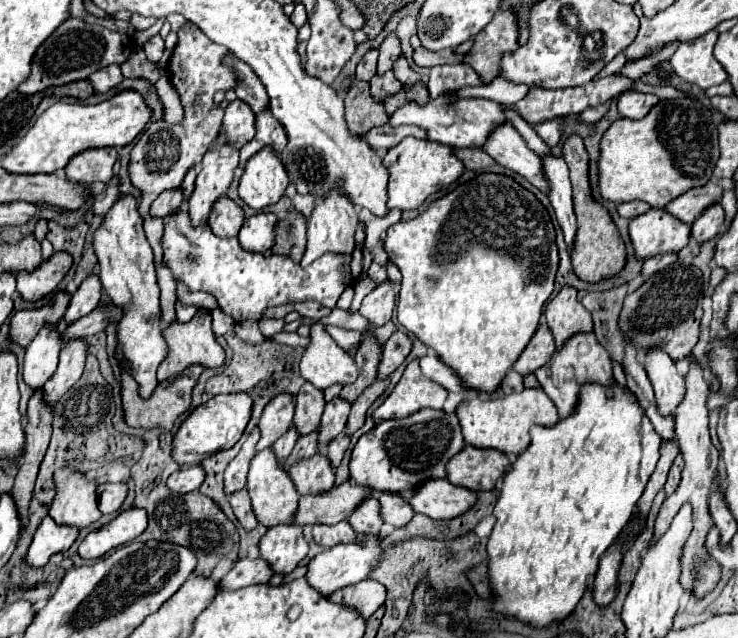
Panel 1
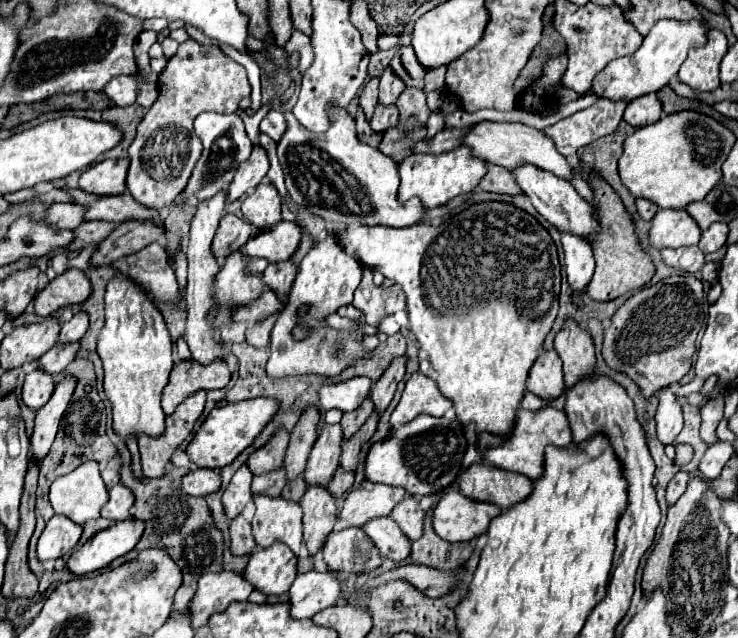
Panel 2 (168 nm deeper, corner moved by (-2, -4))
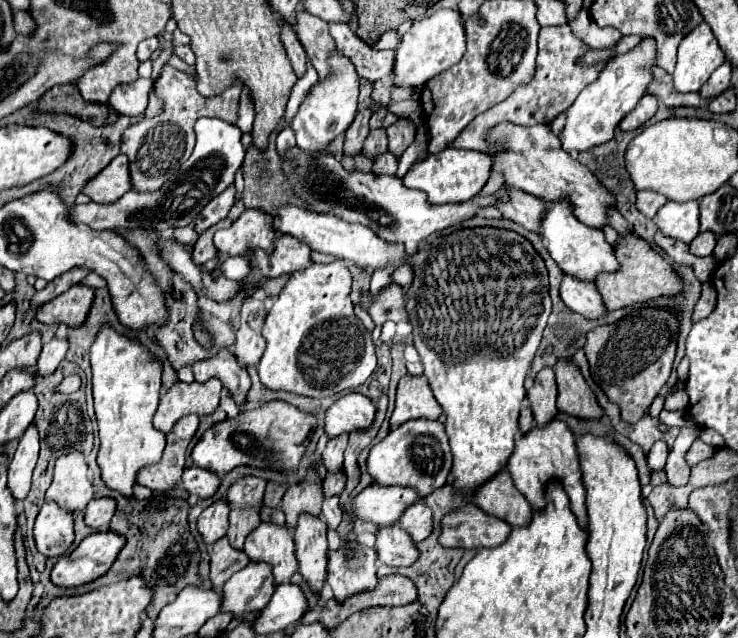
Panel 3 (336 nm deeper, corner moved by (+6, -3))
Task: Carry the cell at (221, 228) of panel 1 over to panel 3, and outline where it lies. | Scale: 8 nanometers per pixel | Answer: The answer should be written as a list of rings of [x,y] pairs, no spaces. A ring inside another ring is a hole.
[[[224,218],[224,220],[220,220],[218,224],[214,224],[212,228],[208,228],[206,232],[200,234],[200,238],[196,240],[196,244],[194,244],[194,248],[192,248],[192,260],[198,262],[198,266],[202,266],[202,264],[206,264],[208,260],[216,258],[216,248],[214,248],[214,244],[212,244],[212,236],[214,236],[216,230],[228,228],[230,224],[232,224],[232,220],[230,220],[230,218]]]

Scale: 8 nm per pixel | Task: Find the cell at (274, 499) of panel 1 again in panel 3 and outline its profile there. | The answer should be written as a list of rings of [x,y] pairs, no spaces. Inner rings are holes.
[[[260,524],[246,540],[244,554],[252,562],[266,562],[272,566],[274,584],[290,582],[298,570],[294,556],[294,538],[292,530],[276,524]]]

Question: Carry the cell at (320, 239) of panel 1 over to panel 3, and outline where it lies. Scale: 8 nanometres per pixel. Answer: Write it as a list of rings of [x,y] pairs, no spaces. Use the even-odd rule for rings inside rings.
[[[312,262],[306,270],[290,276],[288,284],[274,300],[272,310],[268,312],[262,334],[266,338],[266,350],[262,360],[258,362],[260,382],[268,390],[284,390],[310,398],[326,398],[334,394],[342,394],[344,390],[356,390],[376,368],[374,342],[370,332],[364,328],[362,320],[354,314],[354,306],[350,300],[350,284],[352,276],[346,262],[332,264],[316,264]]]

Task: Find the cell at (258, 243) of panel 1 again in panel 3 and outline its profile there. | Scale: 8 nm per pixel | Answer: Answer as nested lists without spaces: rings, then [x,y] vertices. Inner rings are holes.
[[[280,234],[276,236],[274,252],[268,256],[264,250],[254,250],[252,262],[262,272],[264,278],[278,278],[282,274],[294,274],[310,266],[312,264],[310,254],[312,250],[304,242]]]

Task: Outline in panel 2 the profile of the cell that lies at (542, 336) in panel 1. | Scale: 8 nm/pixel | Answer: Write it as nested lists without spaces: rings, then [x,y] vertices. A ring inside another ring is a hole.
[[[542,351],[538,359],[534,361],[528,381],[526,381],[528,391],[542,399],[552,399],[558,397],[564,391],[564,377],[562,377],[562,363],[556,351]]]

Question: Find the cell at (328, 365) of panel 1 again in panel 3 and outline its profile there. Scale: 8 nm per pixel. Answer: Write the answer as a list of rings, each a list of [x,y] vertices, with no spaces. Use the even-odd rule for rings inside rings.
[[[346,394],[326,410],[326,436],[336,438],[354,430],[366,430],[376,416],[374,404],[364,394]]]

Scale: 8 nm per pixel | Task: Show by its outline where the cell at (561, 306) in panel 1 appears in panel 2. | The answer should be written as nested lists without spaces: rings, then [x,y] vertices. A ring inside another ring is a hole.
[[[564,323],[562,331],[556,333],[554,349],[564,363],[564,381],[566,387],[572,387],[582,377],[588,377],[596,369],[594,357],[594,341],[586,329],[578,323]]]

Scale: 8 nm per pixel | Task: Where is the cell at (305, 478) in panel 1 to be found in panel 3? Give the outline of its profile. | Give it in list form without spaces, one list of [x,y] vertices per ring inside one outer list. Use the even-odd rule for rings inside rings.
[[[302,514],[294,532],[298,572],[310,586],[314,594],[320,594],[326,582],[326,562],[328,562],[328,542],[326,542],[326,522],[310,514]]]

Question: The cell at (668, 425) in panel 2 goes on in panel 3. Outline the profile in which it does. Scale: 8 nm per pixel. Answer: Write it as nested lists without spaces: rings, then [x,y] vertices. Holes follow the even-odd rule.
[[[656,442],[656,444],[650,448],[648,458],[646,458],[646,460],[648,460],[648,470],[650,470],[650,474],[662,470],[662,468],[666,466],[666,458],[668,458],[668,448],[666,448],[666,444],[664,444],[664,442]]]

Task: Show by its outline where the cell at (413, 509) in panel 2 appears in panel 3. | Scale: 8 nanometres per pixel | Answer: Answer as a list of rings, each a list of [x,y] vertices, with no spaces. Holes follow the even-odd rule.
[[[416,502],[398,520],[398,526],[404,528],[414,542],[422,542],[432,532],[432,510],[424,502]]]

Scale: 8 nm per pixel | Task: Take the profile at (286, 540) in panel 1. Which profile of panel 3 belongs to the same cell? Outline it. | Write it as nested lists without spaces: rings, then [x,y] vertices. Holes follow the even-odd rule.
[[[250,562],[244,570],[236,572],[222,588],[222,612],[232,614],[232,618],[242,618],[250,612],[260,612],[272,598],[274,594],[274,576],[272,576],[272,568],[264,562]]]

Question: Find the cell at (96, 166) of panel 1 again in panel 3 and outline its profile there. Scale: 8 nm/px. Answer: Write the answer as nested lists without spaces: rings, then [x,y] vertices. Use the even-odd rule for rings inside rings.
[[[124,154],[116,156],[92,182],[84,186],[84,194],[98,204],[112,204],[128,190],[132,190],[132,182],[128,174],[128,158],[124,158]]]

